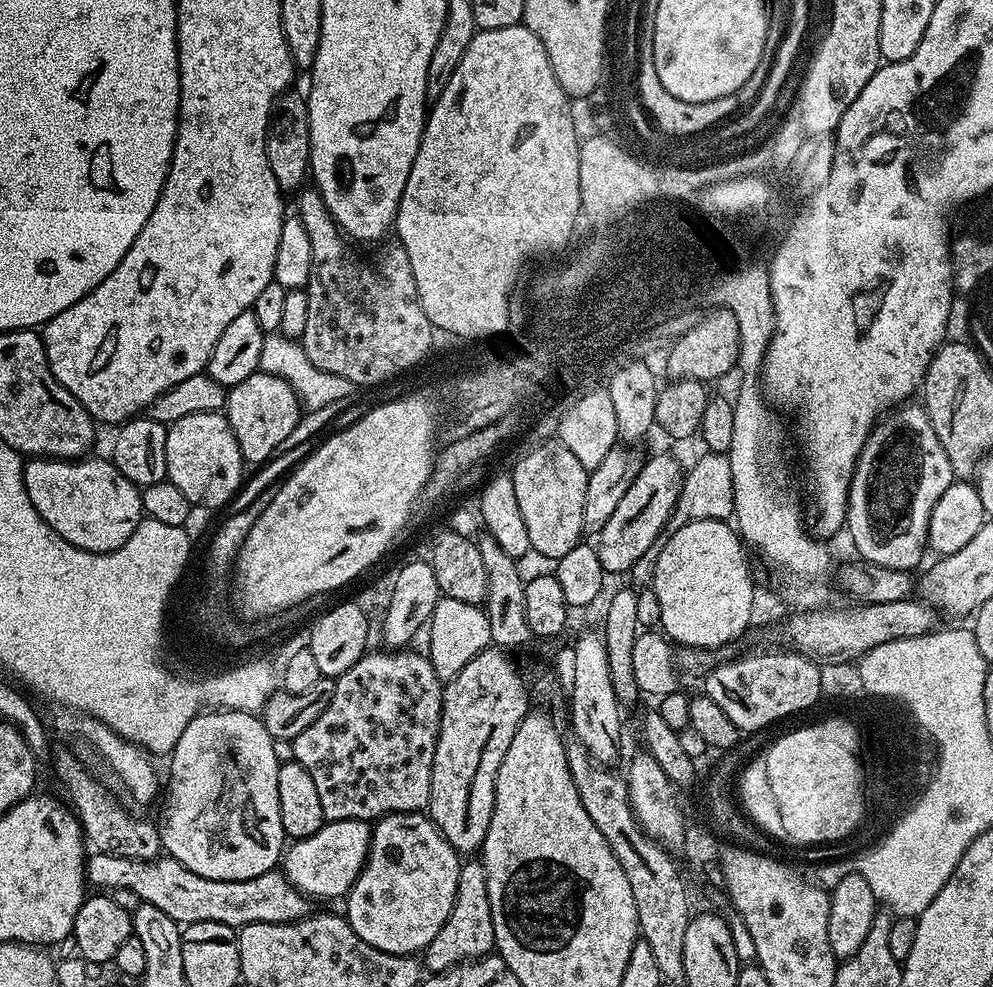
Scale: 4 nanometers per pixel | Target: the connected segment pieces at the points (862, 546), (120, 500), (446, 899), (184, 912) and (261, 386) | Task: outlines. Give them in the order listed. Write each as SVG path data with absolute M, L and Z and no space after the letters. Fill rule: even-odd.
M916 402L905 403L881 415L872 427L872 433L866 438L856 460L856 469L852 471L846 521L846 532L852 535L852 544L861 561L907 572L916 570L923 562L930 514L938 498L942 498L942 494L946 494L948 487L954 483L950 458L946 458L946 450L942 450L942 442L938 442L938 434L934 434L927 412L919 403L912 403Z
M32 458L24 465L24 485L34 510L48 523L59 536L83 552L116 552L134 534L144 516L140 501L141 489L126 478L112 463L111 459L58 460L55 458Z
M395 812L381 816L372 824L372 841L368 851L368 860L360 877L348 891L346 903L348 925L362 938L378 950L395 956L410 956L423 953L434 942L434 934L450 918L454 906L454 894L458 890L458 874L462 863L461 853L448 844L448 840L436 828L433 820L424 812Z
M93 851L86 860L86 880L92 884L96 890L111 890L114 888L125 888L134 890L138 898L150 906L158 906L158 910L163 910L174 918L177 924L187 926L194 922L222 922L226 926L237 930L245 924L254 922L270 922L271 924L285 924L302 920L309 915L309 897L298 891L294 885L288 881L283 871L273 870L266 874L258 874L258 878L246 878L245 880L215 880L214 878L202 878L194 874L182 862L178 862L174 857L161 854L154 860L139 860L138 858L118 858L118 854L102 854Z
M257 370L246 382L238 382L227 389L226 415L230 430L234 430L236 450L244 455L249 465L260 464L274 456L276 447L294 430L302 415L302 403L282 377Z

